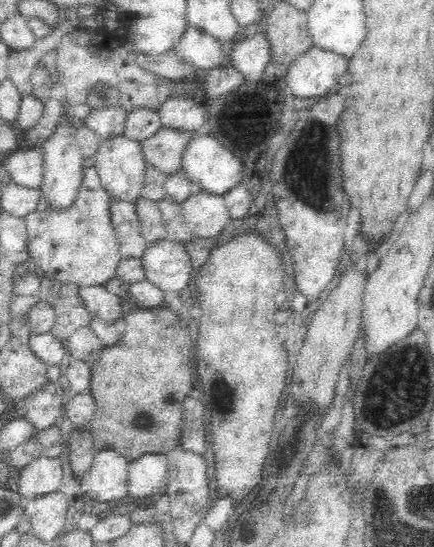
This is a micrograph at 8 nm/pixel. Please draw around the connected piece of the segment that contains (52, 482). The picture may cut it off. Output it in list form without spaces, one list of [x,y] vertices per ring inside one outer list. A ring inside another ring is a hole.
[[[41,455],[22,467],[18,491],[24,499],[36,498],[48,493],[59,492],[64,485],[62,461],[59,457]]]

